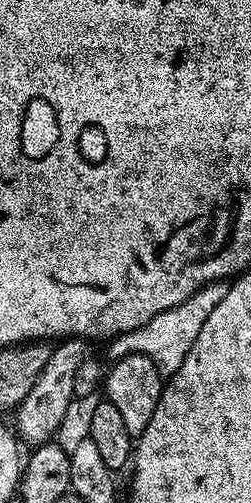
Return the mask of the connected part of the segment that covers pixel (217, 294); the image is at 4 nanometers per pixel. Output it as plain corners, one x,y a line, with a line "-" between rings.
226,281
209,284
205,288
193,292
193,296
189,296
189,300
177,304
177,308
169,308
165,312
153,316
153,320
149,320
149,324
145,324
133,332
118,334
116,338
110,339
106,343
108,359
124,358
130,354
144,354
149,356
149,360
153,360
153,364
157,364
157,372
164,380
170,378
177,372
177,368
181,368
185,356
189,356
189,348
193,348
193,340
197,340
201,327
205,325
205,320
209,320
213,308
217,308
217,304
221,304
221,300
225,300
227,287

